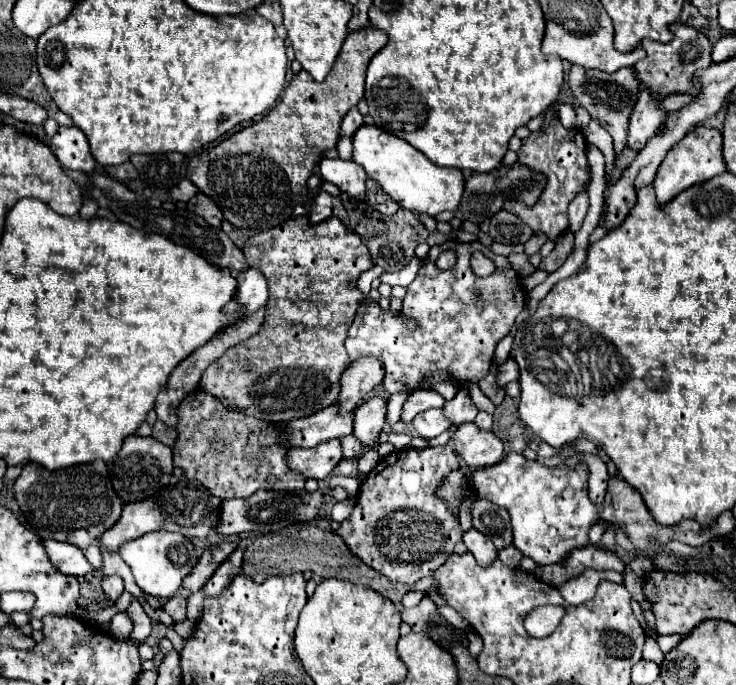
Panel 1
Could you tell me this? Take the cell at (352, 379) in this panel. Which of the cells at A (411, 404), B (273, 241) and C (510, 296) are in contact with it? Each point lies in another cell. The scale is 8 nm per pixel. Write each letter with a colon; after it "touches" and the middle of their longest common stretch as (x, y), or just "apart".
A: apart
B: touches (339, 383)
C: touches (374, 358)

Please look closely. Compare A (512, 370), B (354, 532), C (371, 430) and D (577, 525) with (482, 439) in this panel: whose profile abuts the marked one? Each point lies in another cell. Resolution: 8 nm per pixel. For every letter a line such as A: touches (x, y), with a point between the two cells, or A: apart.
A: apart
B: touches (457, 454)
C: apart
D: touches (490, 465)

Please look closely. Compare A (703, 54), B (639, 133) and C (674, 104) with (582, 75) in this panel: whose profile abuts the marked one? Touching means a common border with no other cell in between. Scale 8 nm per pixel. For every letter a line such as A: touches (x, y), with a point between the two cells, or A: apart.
A: touches (636, 76)
B: touches (630, 115)
C: apart

